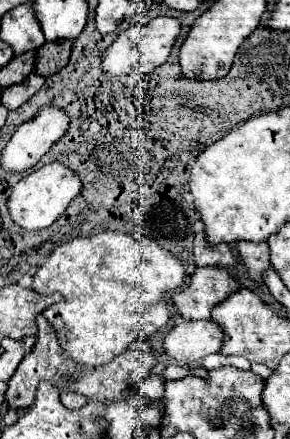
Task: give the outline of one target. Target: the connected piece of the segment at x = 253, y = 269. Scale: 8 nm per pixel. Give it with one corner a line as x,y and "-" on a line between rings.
239,242
237,244
239,250
239,258
245,264
247,276
257,282
263,284
263,274
269,270
271,262
269,262
269,246
265,242
261,244
253,244
253,242

